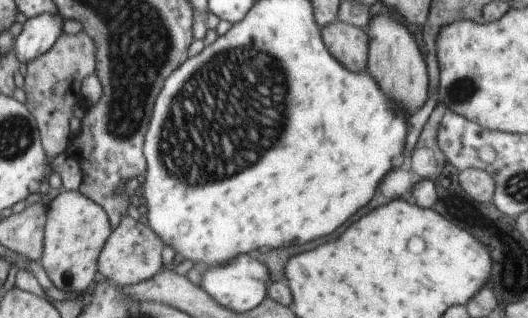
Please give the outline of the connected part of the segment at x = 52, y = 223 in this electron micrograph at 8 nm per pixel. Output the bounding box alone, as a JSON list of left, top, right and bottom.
[41,190,113,293]

